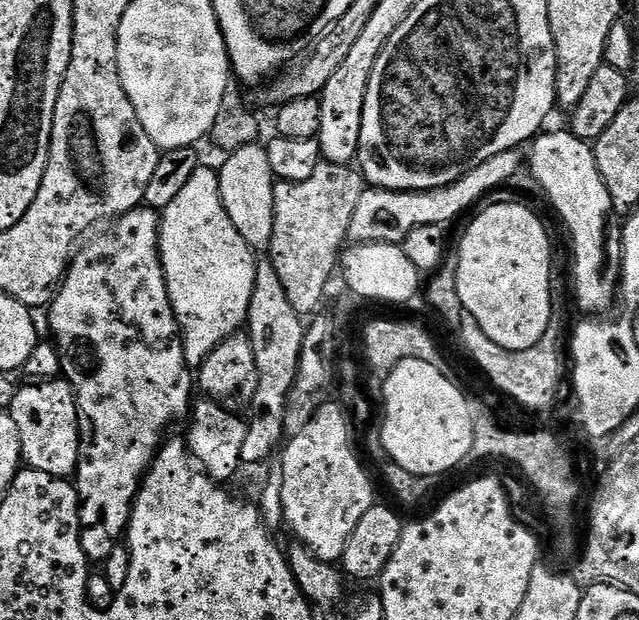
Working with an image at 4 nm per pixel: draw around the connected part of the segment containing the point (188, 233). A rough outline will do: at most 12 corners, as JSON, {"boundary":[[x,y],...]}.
{"boundary":[[197,167],[160,214],[184,360],[247,323],[257,255]]}

